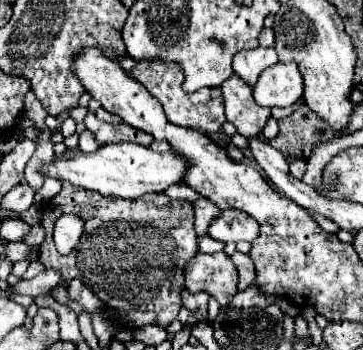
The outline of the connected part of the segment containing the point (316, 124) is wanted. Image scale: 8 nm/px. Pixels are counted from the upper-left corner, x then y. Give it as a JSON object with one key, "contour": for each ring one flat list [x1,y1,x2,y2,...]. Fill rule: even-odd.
{"contour":[[305,104,299,106,291,116,279,120,279,134,269,144,285,144,285,158,287,162,295,162,297,156,307,160,311,150,321,144,317,138,317,130,331,130,325,120,319,120,311,108]]}

